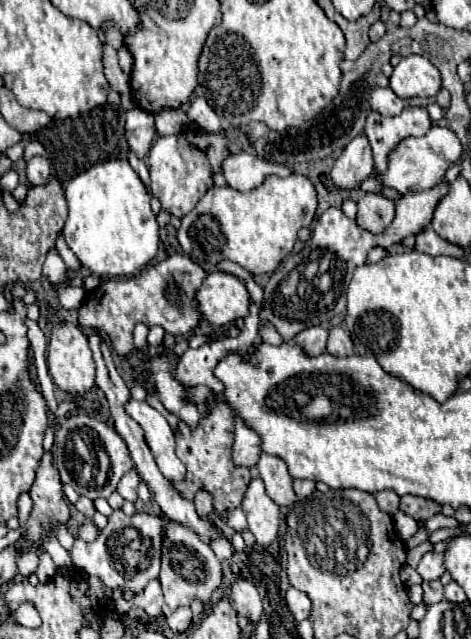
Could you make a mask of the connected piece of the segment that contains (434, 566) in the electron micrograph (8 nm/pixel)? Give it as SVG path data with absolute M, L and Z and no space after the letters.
M435 551L425 553L425 555L421 557L419 565L417 565L417 573L423 577L423 581L439 579L439 577L445 573L443 555L441 555L441 553L435 553Z

